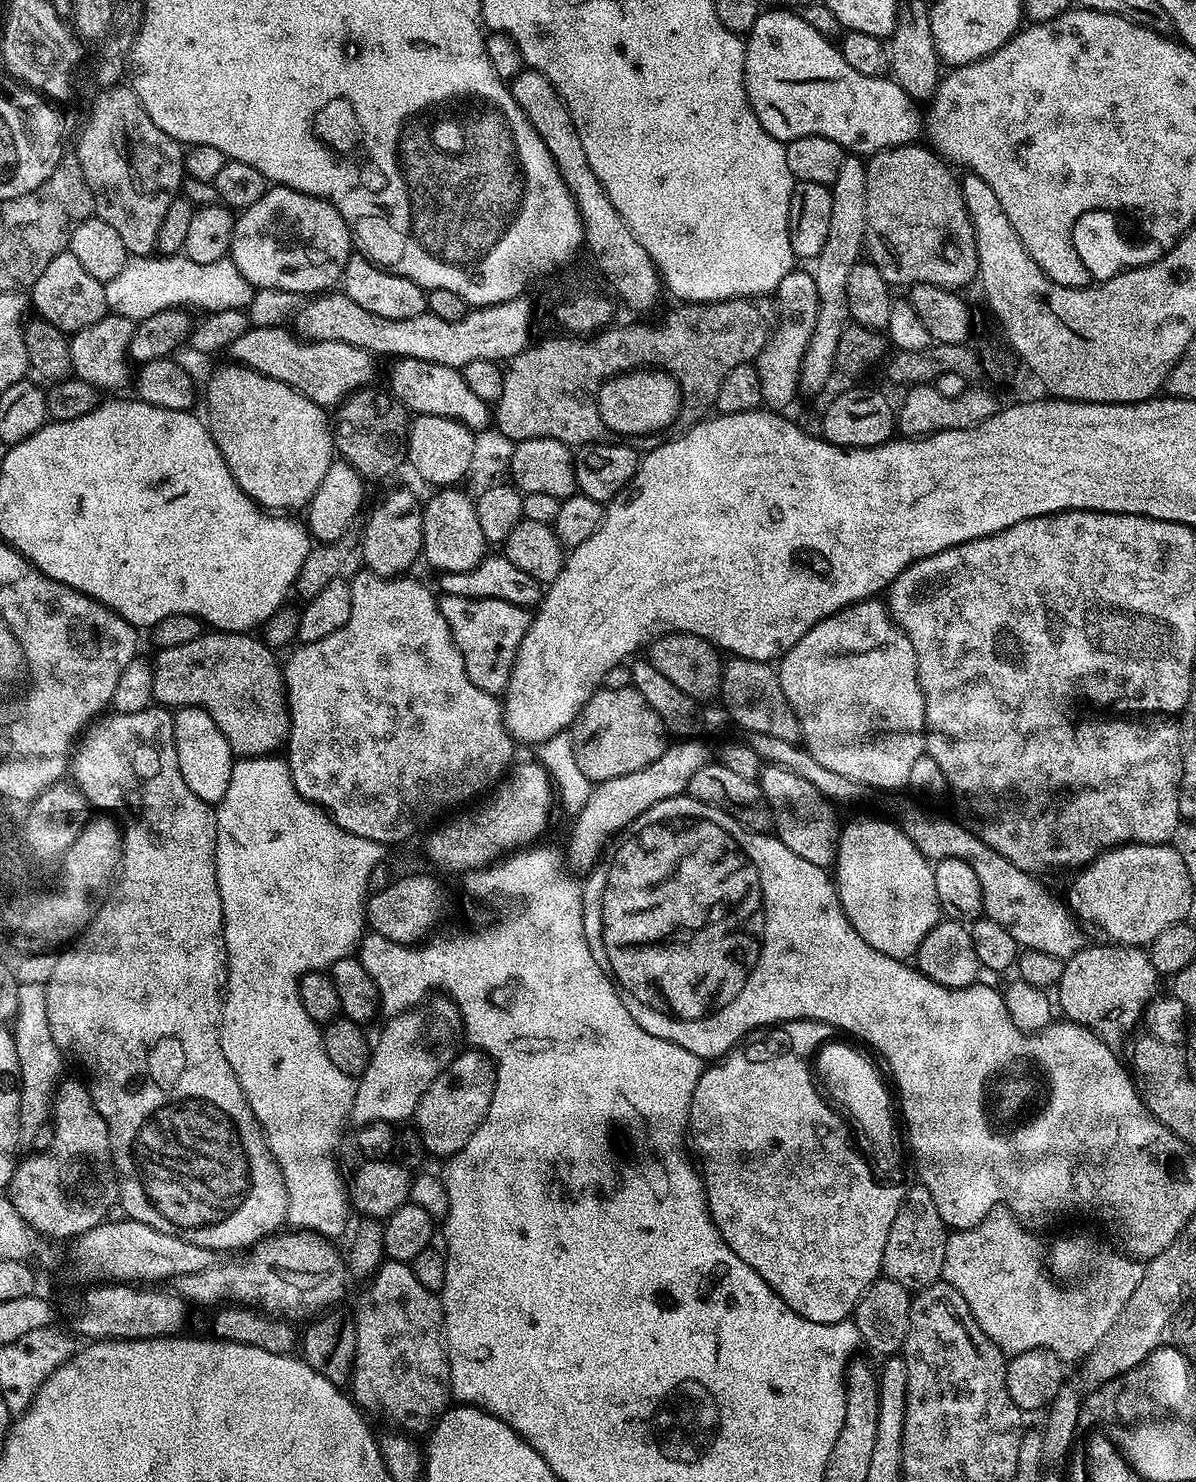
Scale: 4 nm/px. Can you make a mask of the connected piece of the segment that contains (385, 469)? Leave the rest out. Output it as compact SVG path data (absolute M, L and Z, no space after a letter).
M365 386L349 392L334 412L334 448L365 481L384 480L405 463L408 454L408 425L410 413L395 396L387 391L375 392Z

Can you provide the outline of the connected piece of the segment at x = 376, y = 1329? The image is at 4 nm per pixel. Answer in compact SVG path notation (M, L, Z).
M385 1259L367 1284L368 1289L356 1300L356 1312L352 1316L356 1327L356 1359L350 1377L350 1399L365 1413L381 1412L396 1427L393 1429L401 1433L427 1433L436 1417L444 1413L453 1399L441 1297L426 1290L426 1286L414 1278L411 1263L402 1260Z

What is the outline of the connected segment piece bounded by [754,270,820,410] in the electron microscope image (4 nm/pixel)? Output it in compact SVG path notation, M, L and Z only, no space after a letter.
M793 270L782 278L778 289L778 297L784 305L780 308L780 326L771 333L768 345L760 351L754 363L762 378L762 394L764 404L772 410L788 410L801 395L800 375L802 360L806 358L806 350L814 334L818 322L818 286L815 275L811 271Z

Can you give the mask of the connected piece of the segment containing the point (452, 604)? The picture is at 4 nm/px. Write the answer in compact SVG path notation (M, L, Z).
M441 595L439 601L442 616L450 626L470 680L478 686L478 690L486 690L491 696L499 697L509 686L520 644L532 625L533 613L514 602L494 598L475 600L465 596Z

